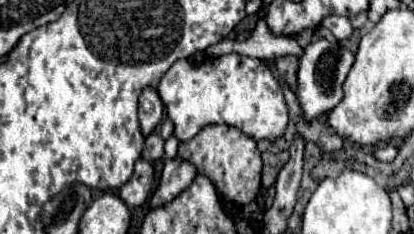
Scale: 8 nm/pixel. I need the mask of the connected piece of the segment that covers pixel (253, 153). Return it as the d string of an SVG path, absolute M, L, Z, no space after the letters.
M207 125L191 141L179 145L181 159L189 159L199 173L209 177L213 185L237 205L245 205L255 199L261 185L261 151L251 135L245 135L237 127Z

